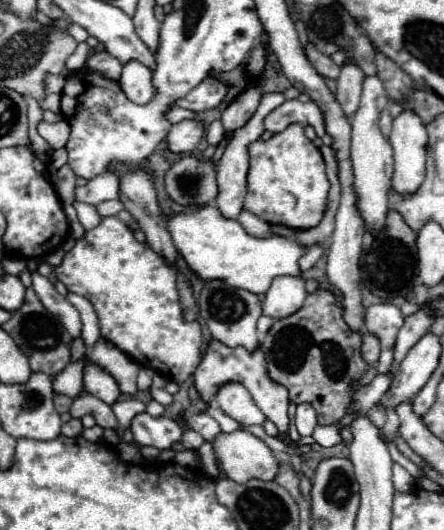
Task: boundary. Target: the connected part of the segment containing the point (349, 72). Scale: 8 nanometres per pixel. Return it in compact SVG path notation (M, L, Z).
M345 64L341 68L341 74L337 78L337 100L347 116L353 116L359 108L361 100L361 88L363 88L365 74L357 64Z

